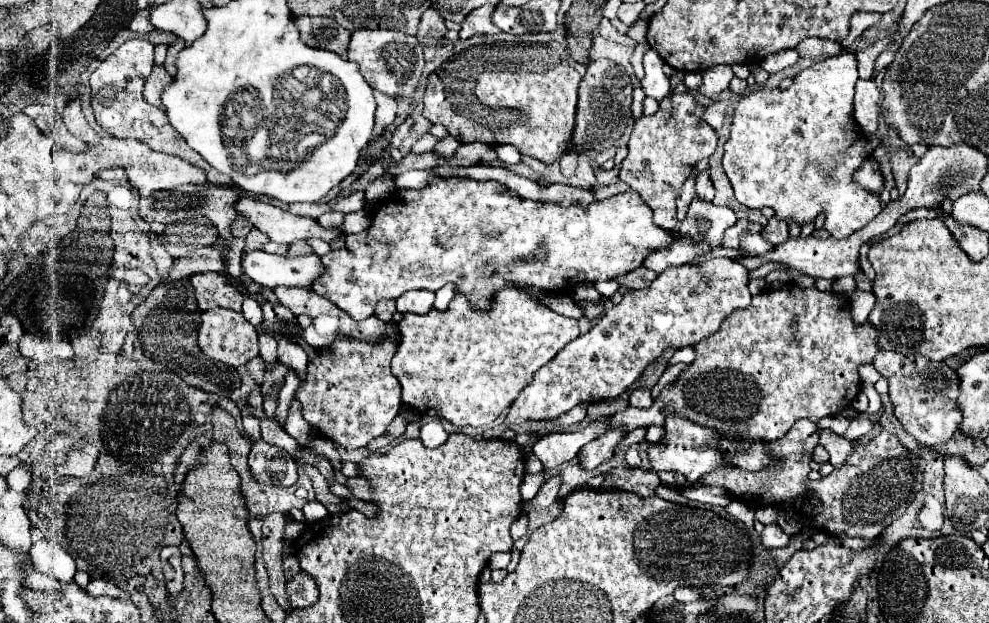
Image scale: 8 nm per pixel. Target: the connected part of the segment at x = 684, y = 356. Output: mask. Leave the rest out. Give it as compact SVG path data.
M682 347L682 349L678 349L674 355L672 355L672 359L668 361L668 365L674 365L674 363L686 363L686 365L690 365L694 361L694 347Z

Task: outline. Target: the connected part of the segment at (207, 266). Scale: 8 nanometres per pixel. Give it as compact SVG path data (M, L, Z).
M202 247L186 257L178 257L168 271L168 281L186 279L196 273L218 271L224 273L224 253L216 247Z

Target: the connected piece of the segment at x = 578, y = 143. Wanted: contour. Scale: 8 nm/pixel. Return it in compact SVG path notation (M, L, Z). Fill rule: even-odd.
M596 59L588 65L586 75L578 87L578 107L576 107L576 127L572 131L570 143L562 149L564 153L576 153L578 149L602 151L612 147L624 133L632 105L632 83L626 69L614 61Z

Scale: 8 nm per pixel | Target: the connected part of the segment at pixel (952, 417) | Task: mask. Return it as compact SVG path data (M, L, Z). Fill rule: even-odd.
M880 351L874 361L872 361L874 369L888 379L888 395L890 401L894 405L894 415L896 419L902 423L902 427L922 445L938 445L948 441L956 431L958 431L958 421L960 421L960 413L958 409L954 409L954 397L958 395L958 377L954 377L954 369L950 369L944 363L934 365L934 361L926 361L926 357L918 357L918 355L898 355L894 351Z

